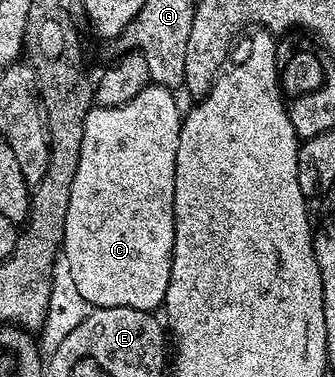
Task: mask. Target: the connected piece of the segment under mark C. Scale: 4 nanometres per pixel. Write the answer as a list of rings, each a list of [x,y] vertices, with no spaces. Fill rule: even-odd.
[[[154,82],[148,84],[137,98],[133,98],[125,106],[116,108],[92,107],[85,118],[83,137],[81,138],[81,162],[77,162],[77,174],[73,178],[73,190],[69,194],[69,214],[65,214],[65,234],[63,235],[62,255],[69,260],[73,279],[81,296],[88,305],[103,307],[135,307],[137,310],[154,313],[159,304],[167,298],[171,281],[171,259],[175,249],[175,167],[177,166],[177,146],[179,145],[179,129],[181,127],[181,111],[175,101],[176,93],[170,88],[162,88]]]

